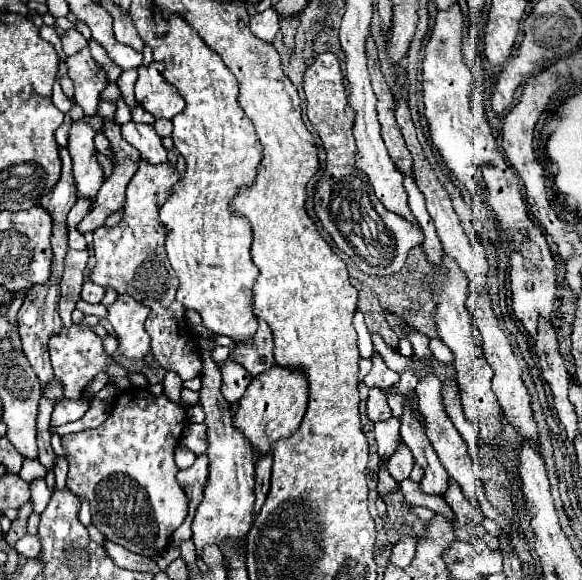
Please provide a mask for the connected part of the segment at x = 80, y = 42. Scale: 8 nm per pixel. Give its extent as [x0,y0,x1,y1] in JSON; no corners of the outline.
[61,31,87,55]

